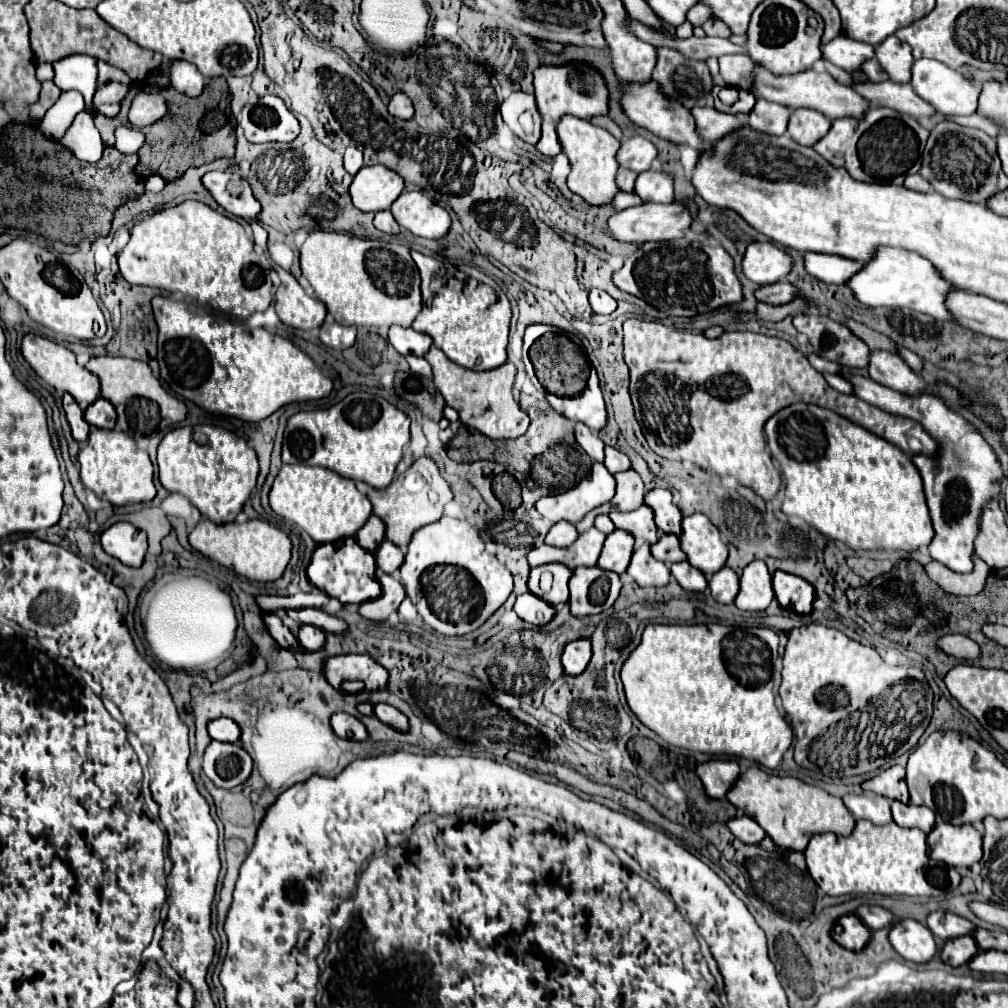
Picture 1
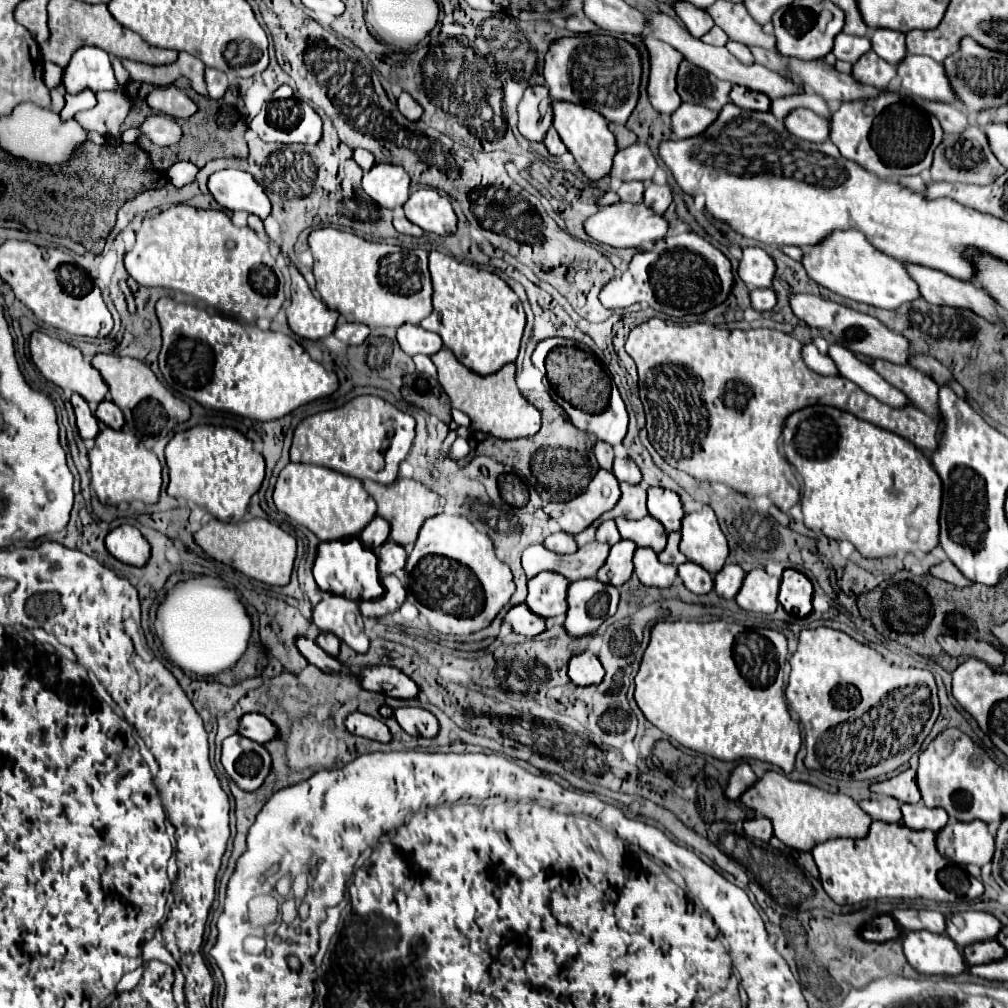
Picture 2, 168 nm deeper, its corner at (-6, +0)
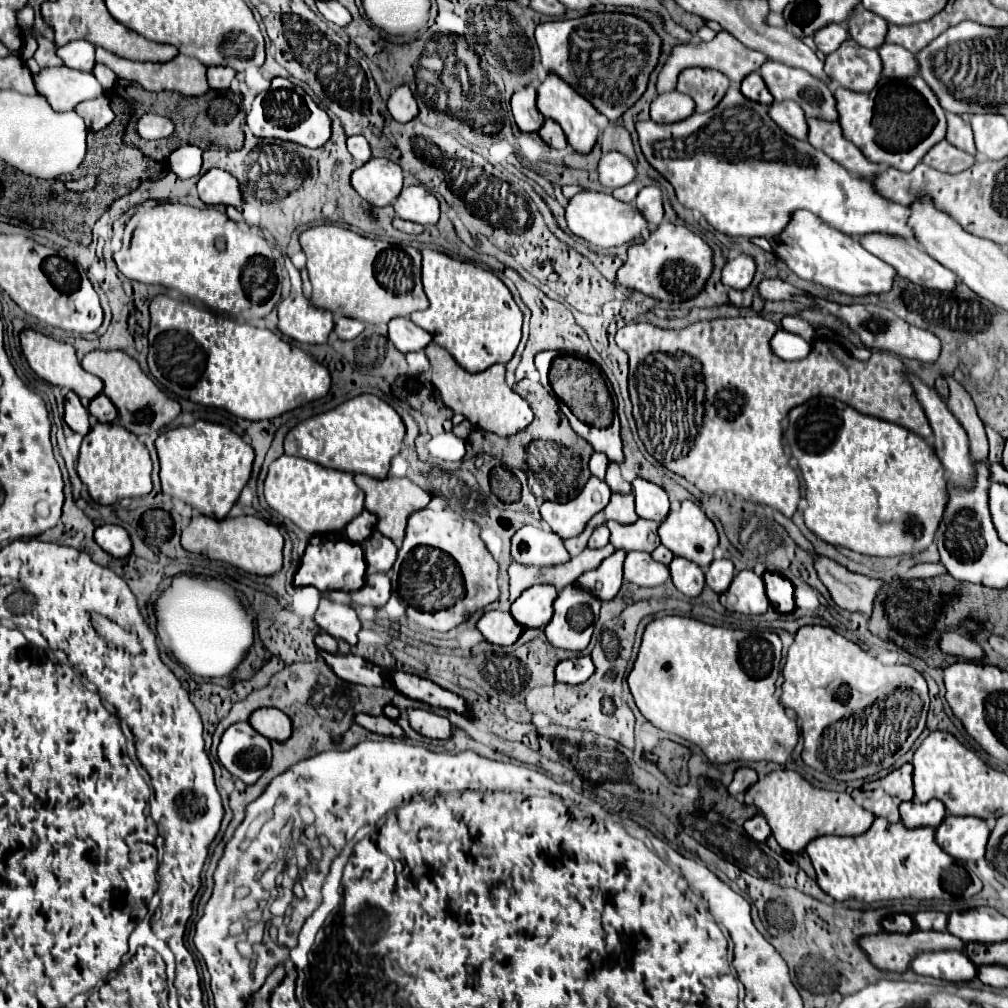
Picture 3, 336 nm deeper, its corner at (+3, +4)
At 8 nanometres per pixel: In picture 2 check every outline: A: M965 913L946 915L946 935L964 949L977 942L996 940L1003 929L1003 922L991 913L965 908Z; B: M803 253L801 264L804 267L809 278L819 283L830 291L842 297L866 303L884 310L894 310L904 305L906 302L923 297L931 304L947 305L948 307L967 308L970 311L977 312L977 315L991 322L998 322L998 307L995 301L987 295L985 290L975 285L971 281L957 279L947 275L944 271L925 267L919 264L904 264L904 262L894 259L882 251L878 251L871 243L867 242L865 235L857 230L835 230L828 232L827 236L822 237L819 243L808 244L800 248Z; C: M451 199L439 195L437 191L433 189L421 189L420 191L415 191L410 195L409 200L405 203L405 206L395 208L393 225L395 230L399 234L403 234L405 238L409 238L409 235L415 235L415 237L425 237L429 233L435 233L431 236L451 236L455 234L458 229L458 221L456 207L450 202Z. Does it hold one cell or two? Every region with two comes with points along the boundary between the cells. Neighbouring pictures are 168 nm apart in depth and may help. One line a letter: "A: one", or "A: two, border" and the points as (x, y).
A: one
B: two, border (906, 264), (907, 274), (915, 283), (920, 295)
C: two, border (403, 207), (405, 216), (425, 234)

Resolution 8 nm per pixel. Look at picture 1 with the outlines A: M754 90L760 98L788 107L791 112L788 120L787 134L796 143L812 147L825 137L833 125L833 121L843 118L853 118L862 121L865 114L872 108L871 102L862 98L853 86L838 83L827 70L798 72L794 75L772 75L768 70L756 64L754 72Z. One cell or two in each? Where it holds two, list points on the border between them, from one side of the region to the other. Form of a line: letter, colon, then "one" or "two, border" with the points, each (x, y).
A: two, border (791, 111), (800, 107), (806, 107), (817, 110), (832, 121)

